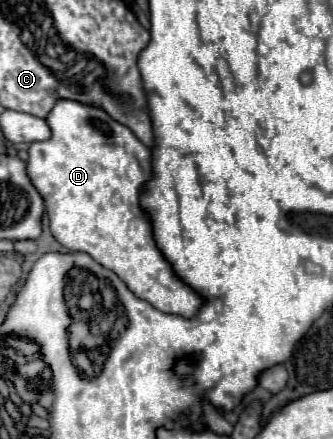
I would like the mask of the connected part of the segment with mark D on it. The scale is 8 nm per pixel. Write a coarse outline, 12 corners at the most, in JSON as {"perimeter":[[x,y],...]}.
{"perimeter":[[59,98],[27,176],[53,236],[157,310],[203,300],[139,208],[151,150]]}

